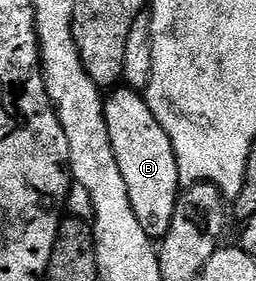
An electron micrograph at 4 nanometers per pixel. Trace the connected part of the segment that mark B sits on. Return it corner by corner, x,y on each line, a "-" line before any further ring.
118,87
111,93
114,94
104,101
104,119
108,123
108,139
112,139
112,151
116,151
120,175
124,175
124,183
128,183
132,211
136,211
140,227
144,227
151,239
161,239
168,227
172,227
172,215
180,192
178,164
172,143
139,90

